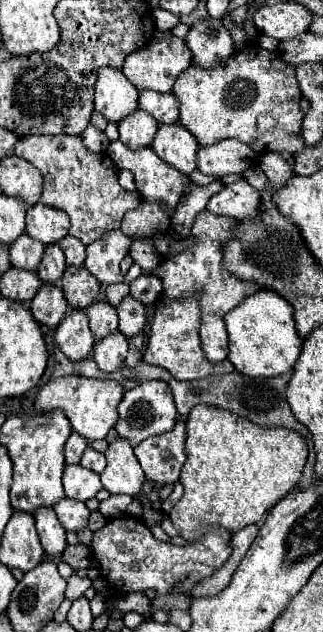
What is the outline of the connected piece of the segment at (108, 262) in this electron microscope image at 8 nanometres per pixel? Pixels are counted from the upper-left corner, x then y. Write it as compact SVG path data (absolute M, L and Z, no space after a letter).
M109 231L105 237L87 245L87 259L83 267L103 285L121 283L123 273L119 265L131 247L131 241L133 239L125 237L121 231Z

